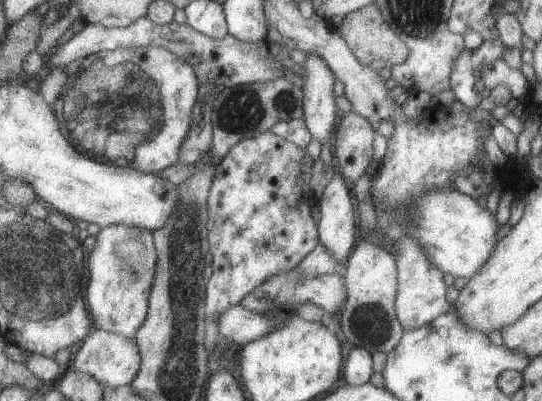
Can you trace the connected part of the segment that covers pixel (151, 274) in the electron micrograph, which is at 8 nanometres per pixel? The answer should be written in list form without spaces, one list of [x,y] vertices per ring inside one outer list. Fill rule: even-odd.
[[[120,223],[102,228],[97,237],[98,246],[89,258],[89,309],[98,329],[136,339],[149,315],[151,292],[159,269],[159,250],[154,231]]]

